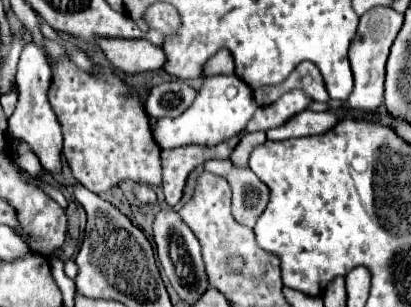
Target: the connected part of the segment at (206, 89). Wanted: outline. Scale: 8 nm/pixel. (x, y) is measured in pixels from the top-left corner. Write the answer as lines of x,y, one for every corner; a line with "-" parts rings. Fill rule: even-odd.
209,76
205,78
195,102
179,118
163,118
157,122
153,136
161,148
175,148
185,144
215,146
223,140
229,140
247,126
255,114
257,104
253,100
253,90
239,80
237,76

